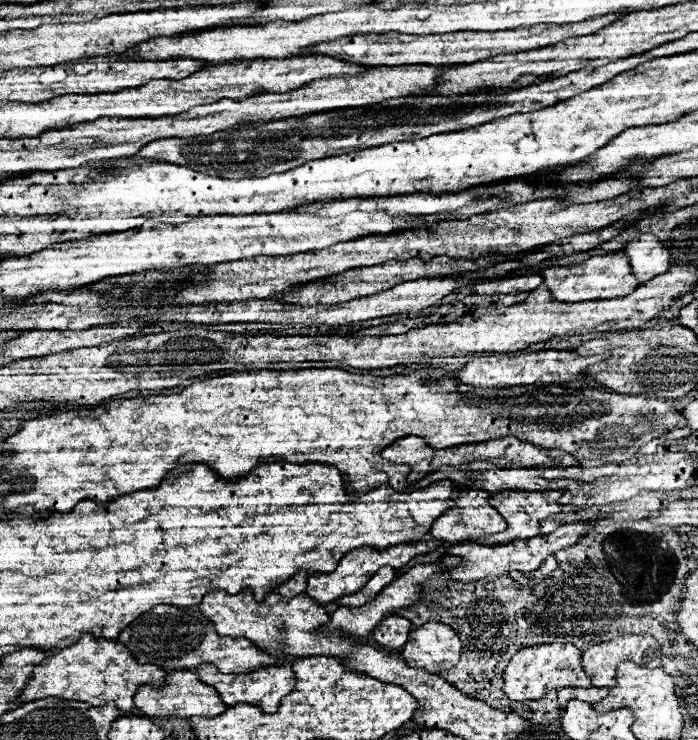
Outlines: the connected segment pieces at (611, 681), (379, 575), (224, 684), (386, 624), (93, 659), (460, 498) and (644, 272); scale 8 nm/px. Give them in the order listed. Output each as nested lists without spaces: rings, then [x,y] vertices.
[[[640,634],[618,636],[582,652],[582,668],[592,678],[592,686],[598,688],[612,688],[616,684],[616,668],[624,660],[632,660],[644,668],[658,668],[662,654],[656,638]]]
[[[384,566],[384,568],[380,568],[380,570],[368,580],[368,584],[366,584],[362,590],[358,590],[356,594],[350,594],[350,596],[342,596],[342,598],[338,598],[336,604],[340,604],[340,606],[348,606],[348,608],[362,606],[362,604],[374,600],[374,598],[382,592],[382,588],[388,586],[394,578],[396,578],[396,570],[390,568],[390,566]]]
[[[292,662],[274,664],[274,666],[266,666],[266,668],[252,670],[252,672],[242,672],[242,674],[222,674],[222,672],[218,672],[218,668],[214,668],[214,664],[202,664],[196,668],[196,672],[204,684],[210,684],[220,694],[220,698],[226,706],[246,702],[246,704],[262,708],[262,712],[276,712],[282,696],[290,694],[296,684],[296,678],[292,672]]]
[[[390,614],[380,620],[380,624],[372,632],[372,638],[384,648],[400,650],[408,642],[410,628],[412,628],[412,624],[408,618],[402,618],[398,614]]]
[[[84,634],[74,646],[54,652],[52,656],[44,658],[32,672],[26,688],[18,694],[18,702],[32,702],[48,696],[64,698],[64,700],[82,700],[92,706],[114,702],[118,710],[130,712],[134,708],[134,690],[140,684],[160,686],[164,682],[166,672],[156,668],[154,664],[140,664],[130,656],[128,648],[118,640],[104,640]]]
[[[484,490],[454,492],[456,506],[444,512],[430,528],[432,538],[442,538],[448,544],[460,544],[474,536],[496,534],[506,530],[506,522],[488,502]]]
[[[654,234],[636,236],[626,244],[624,252],[628,254],[634,276],[638,276],[640,282],[666,272],[670,266],[670,252]]]

